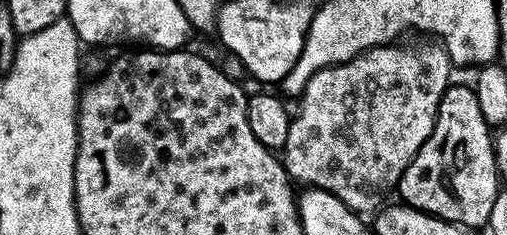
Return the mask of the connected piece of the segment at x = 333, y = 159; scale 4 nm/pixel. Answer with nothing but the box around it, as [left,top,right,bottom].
[282,43,454,215]

